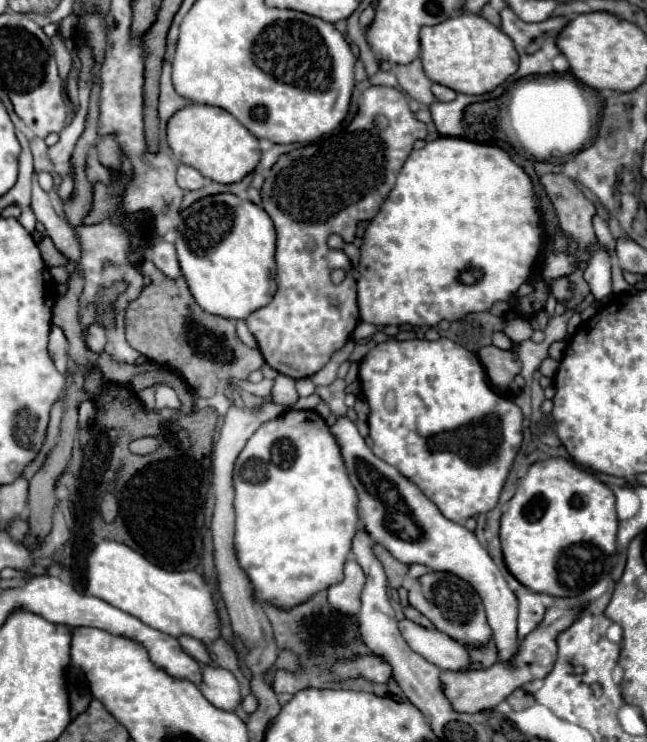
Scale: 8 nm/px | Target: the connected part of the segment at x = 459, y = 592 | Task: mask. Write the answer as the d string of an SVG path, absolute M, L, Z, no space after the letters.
M428 572L428 574L420 576L414 582L414 586L410 588L408 600L410 600L410 606L414 606L426 618L430 618L432 624L440 632L448 634L450 638L454 638L462 646L478 648L478 646L488 644L488 640L492 638L492 630L486 622L486 612L484 612L484 604L480 600L480 596L474 592L474 588L468 582L460 580L454 574Z

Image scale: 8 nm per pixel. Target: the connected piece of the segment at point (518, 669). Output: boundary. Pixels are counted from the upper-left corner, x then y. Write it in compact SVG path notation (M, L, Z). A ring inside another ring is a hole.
M556 598L554 604L546 608L542 622L520 642L520 650L516 652L516 658L510 658L508 662L496 662L494 666L482 668L482 670L468 670L468 672L444 670L440 674L440 680L444 682L444 694L452 702L454 710L468 712L468 714L474 714L480 710L492 710L502 700L506 700L506 696L510 696L516 688L536 678L548 676L548 672L556 662L556 652L558 652L556 638L560 630L566 630L568 626L572 626L572 622L576 622L576 614L580 614L580 610L584 608L586 606L576 604L576 600L572 598Z

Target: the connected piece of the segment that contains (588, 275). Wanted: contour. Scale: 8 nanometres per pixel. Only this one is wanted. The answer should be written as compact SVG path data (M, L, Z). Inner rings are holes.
M598 244L592 248L594 256L588 260L588 266L584 270L584 278L594 294L596 300L606 298L612 292L612 280L610 280L610 256L608 252Z

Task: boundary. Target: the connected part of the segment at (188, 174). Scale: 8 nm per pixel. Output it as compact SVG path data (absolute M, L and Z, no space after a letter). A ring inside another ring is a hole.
M180 164L178 166L178 172L176 172L176 180L178 180L178 186L184 188L184 190L198 190L204 186L204 176L192 168L192 166L186 166L186 164Z

